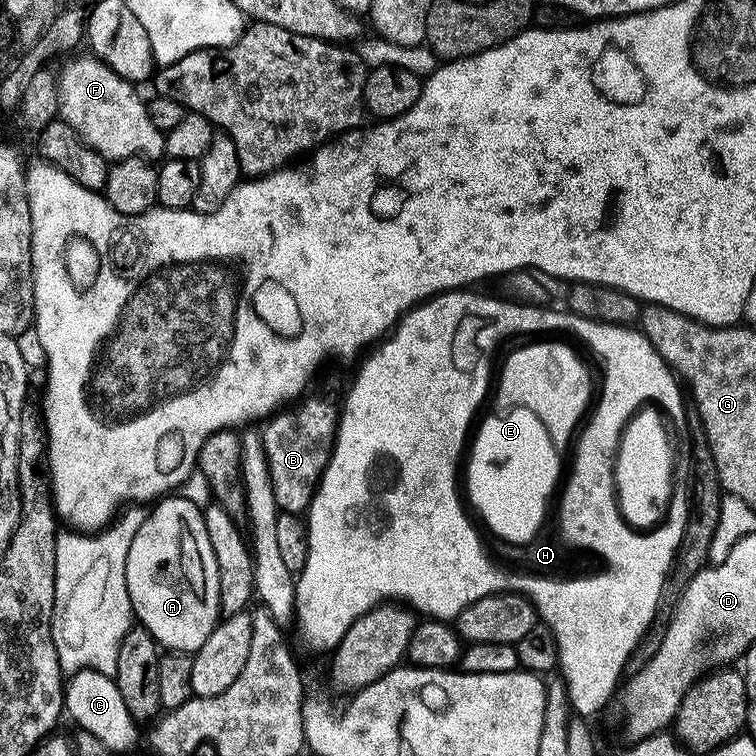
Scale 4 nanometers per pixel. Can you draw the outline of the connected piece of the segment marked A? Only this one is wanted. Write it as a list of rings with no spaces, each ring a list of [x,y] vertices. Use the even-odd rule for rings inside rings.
[[[176,494],[161,499],[152,510],[128,546],[130,562],[126,562],[126,582],[135,619],[150,630],[161,649],[195,654],[206,646],[222,620],[218,558],[214,558],[210,534],[206,534],[204,512],[194,503]]]

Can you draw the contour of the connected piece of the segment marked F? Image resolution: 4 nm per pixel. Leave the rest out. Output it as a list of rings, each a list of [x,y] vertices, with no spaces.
[[[95,55],[69,59],[64,73],[59,73],[60,114],[62,119],[98,154],[110,162],[139,156],[153,162],[165,159],[165,133],[150,122],[145,97],[140,97],[137,85],[122,79]]]

